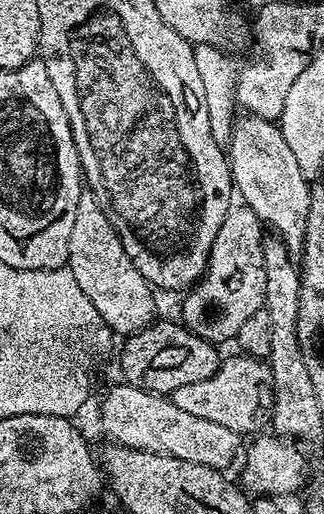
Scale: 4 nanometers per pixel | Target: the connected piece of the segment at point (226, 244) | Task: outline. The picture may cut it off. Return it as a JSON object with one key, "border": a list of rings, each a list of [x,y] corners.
{"border":[[[236,204],[222,219],[222,227],[218,227],[206,272],[187,290],[184,301],[184,328],[213,343],[231,342],[242,323],[264,308],[266,263],[262,263],[262,243],[266,229],[248,205]]]}

